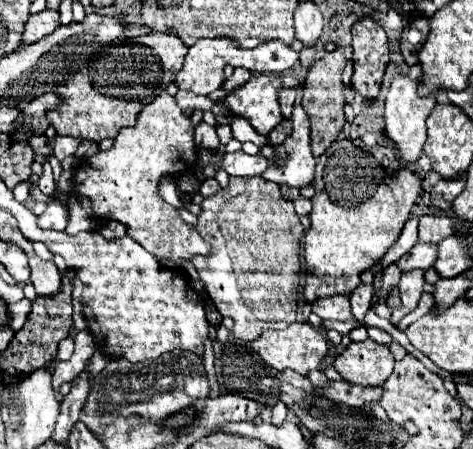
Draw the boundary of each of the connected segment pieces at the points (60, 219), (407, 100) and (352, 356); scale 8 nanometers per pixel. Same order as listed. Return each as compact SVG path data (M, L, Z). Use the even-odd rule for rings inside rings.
M51 202L47 210L37 218L37 226L45 230L65 230L67 226L67 210L61 206L61 202Z
M395 76L387 100L385 100L385 134L387 138L391 138L397 144L397 152L401 156L403 162L407 164L415 164L421 158L423 152L423 144L425 144L425 134L427 134L427 126L425 120L431 114L431 110L435 108L435 98L427 96L427 98L419 98L417 96L417 88L419 84L415 80L409 80L407 76Z
M371 338L349 344L333 362L335 370L347 382L361 386L383 386L393 372L393 364L395 360L389 348L373 342Z

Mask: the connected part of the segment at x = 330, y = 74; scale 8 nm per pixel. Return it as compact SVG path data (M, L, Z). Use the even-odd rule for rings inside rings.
M337 48L331 54L325 54L321 60L317 60L307 72L307 82L303 86L301 106L311 122L311 150L313 150L315 158L325 154L325 150L337 140L337 136L345 124L345 116L343 116L343 106L345 106L343 90L345 90L345 86L341 82L343 66L345 66L343 48Z

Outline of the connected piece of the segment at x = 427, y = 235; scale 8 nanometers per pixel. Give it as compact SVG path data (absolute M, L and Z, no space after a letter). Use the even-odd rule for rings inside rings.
M421 216L419 218L419 242L439 244L445 236L455 232L455 220L447 216Z

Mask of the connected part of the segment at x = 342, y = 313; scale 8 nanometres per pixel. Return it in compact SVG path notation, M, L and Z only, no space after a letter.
M347 296L321 298L313 304L313 312L317 316L321 316L323 320L349 320L349 318L353 318Z

